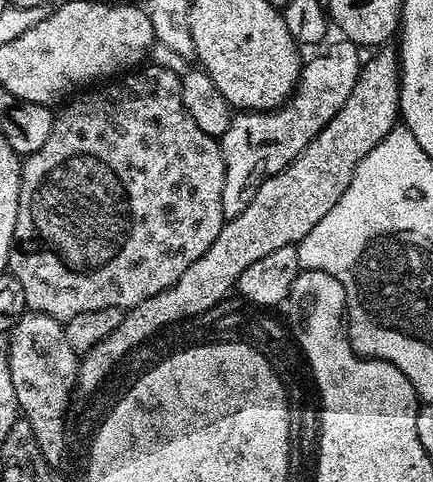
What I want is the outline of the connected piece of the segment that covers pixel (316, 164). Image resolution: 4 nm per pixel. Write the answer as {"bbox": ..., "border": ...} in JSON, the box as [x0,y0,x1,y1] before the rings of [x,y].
{"bbox":[77,49,400,393],"border":[[[390,49],[379,50],[371,54],[374,55],[371,59],[365,60],[362,71],[356,77],[356,85],[352,85],[352,93],[348,93],[348,101],[344,101],[340,113],[336,113],[336,117],[332,117],[332,121],[328,121],[328,125],[324,125],[324,129],[320,129],[320,133],[312,137],[310,144],[283,171],[268,177],[268,181],[264,181],[264,185],[256,189],[256,197],[248,201],[248,209],[244,209],[244,213],[223,223],[216,241],[208,245],[204,257],[196,257],[196,261],[192,261],[192,265],[188,265],[188,269],[184,269],[184,273],[180,273],[180,277],[168,289],[129,308],[123,314],[120,325],[116,325],[116,329],[112,329],[112,333],[108,333],[108,337],[104,337],[100,345],[92,345],[92,349],[85,351],[78,365],[77,389],[93,393],[98,386],[107,382],[107,368],[118,355],[123,355],[128,349],[138,350],[142,343],[153,340],[157,331],[162,331],[181,319],[190,319],[193,315],[202,315],[205,311],[212,310],[229,291],[233,292],[237,288],[240,273],[244,273],[244,269],[248,269],[252,261],[260,261],[260,257],[268,257],[268,253],[276,253],[276,249],[301,243],[304,237],[308,237],[308,233],[312,233],[312,229],[316,229],[316,225],[320,225],[327,213],[332,213],[332,205],[336,205],[336,201],[344,197],[344,189],[348,189],[360,161],[364,161],[364,157],[368,157],[368,153],[372,153],[372,149],[376,149],[376,145],[380,145],[380,141],[388,137],[388,133],[400,119],[400,59],[395,52],[393,55],[386,50]]]}

